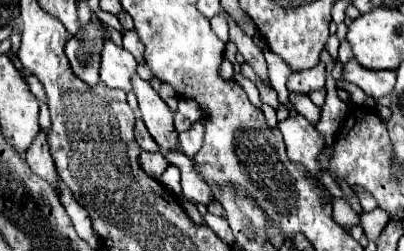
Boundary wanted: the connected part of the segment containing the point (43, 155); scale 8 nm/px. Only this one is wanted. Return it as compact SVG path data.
M38 131L32 145L26 149L24 157L26 157L28 165L32 167L32 171L36 171L36 175L48 179L48 183L52 183L56 187L56 167L54 167L52 155L50 155L50 145L48 145L44 131Z

